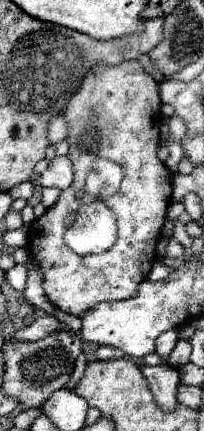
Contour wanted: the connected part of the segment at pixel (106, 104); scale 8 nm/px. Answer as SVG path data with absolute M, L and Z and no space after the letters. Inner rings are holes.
M122 61L118 65L94 65L62 111L68 125L68 157L74 163L74 183L60 193L56 205L32 223L28 249L42 265L48 299L66 313L82 315L102 301L134 297L156 261L156 245L162 237L160 231L172 195L172 173L156 155L160 145L160 103L154 77L138 61ZM100 157L112 159L124 169L120 193L106 199L106 205L118 215L118 239L100 255L80 257L66 247L64 233L72 227L78 205L86 201L84 181L94 159Z

